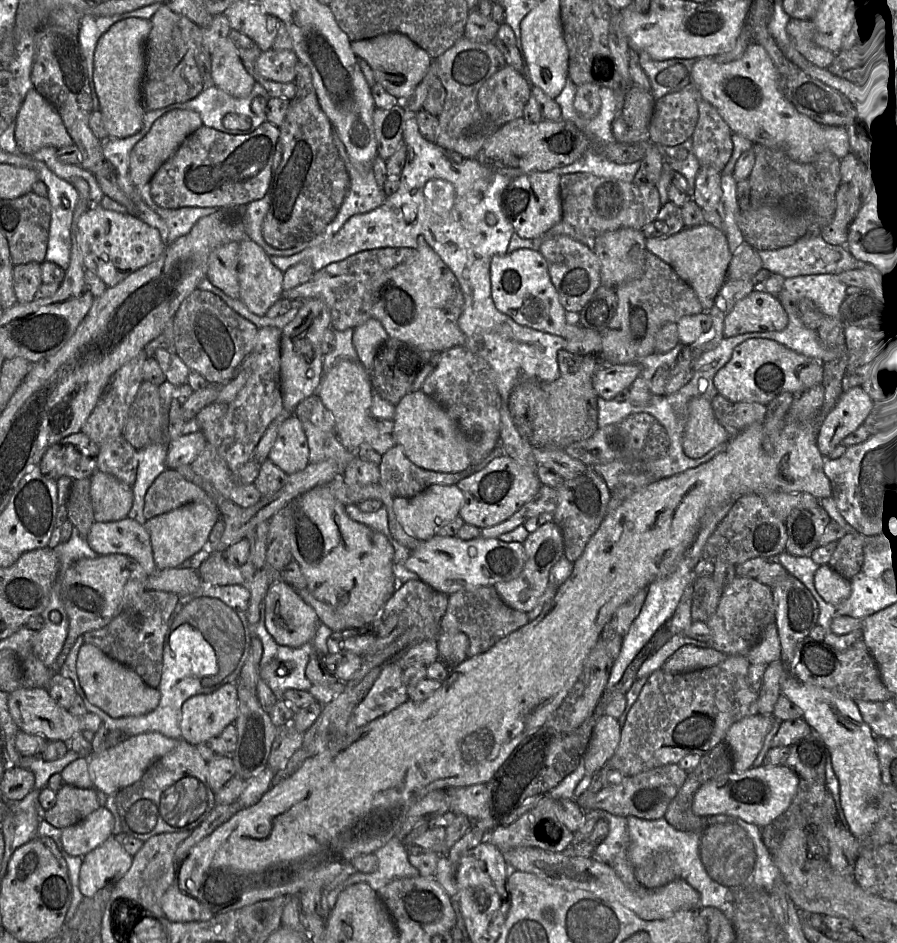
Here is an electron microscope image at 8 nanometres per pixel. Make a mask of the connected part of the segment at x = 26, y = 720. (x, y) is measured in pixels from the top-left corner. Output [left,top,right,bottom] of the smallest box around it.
[8,687,102,742]

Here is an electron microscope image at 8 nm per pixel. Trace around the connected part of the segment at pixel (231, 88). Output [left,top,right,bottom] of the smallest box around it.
[211,36,254,97]

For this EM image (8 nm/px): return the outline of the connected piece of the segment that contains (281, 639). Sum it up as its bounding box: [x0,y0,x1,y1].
[264,579,320,648]

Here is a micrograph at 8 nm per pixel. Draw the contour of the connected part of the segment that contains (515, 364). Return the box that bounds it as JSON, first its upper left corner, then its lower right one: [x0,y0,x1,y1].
[304,114,567,446]

